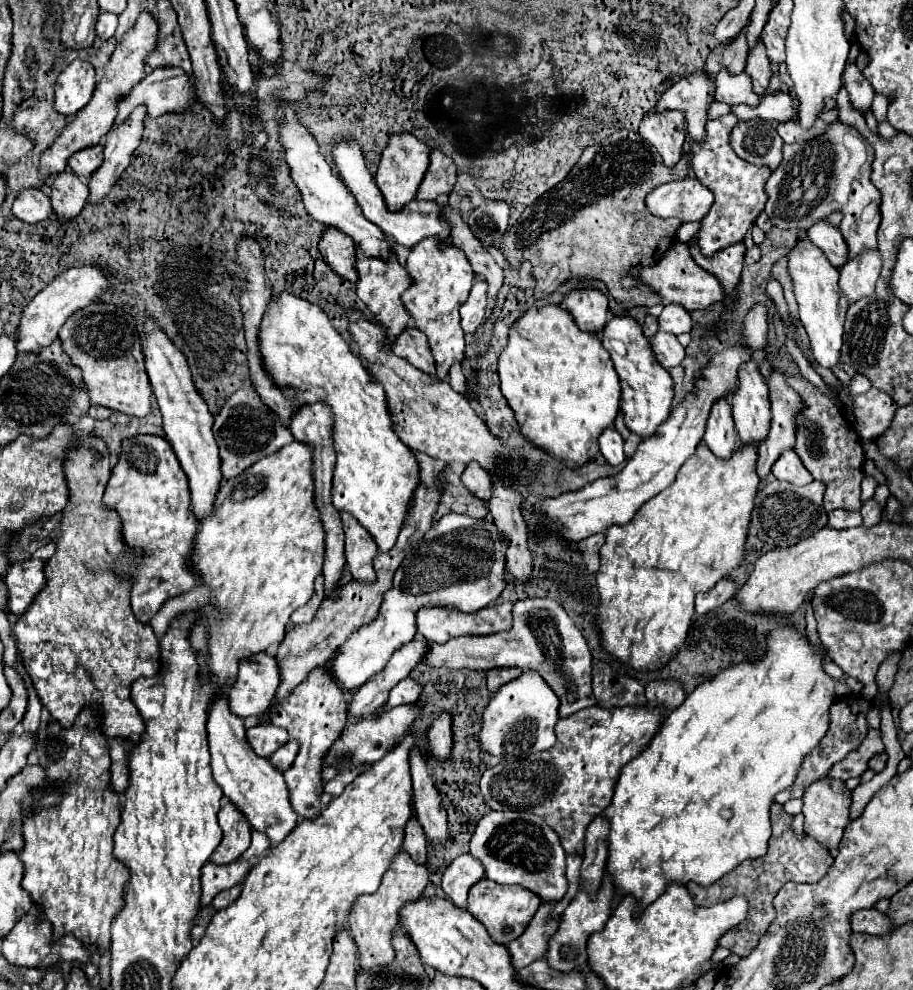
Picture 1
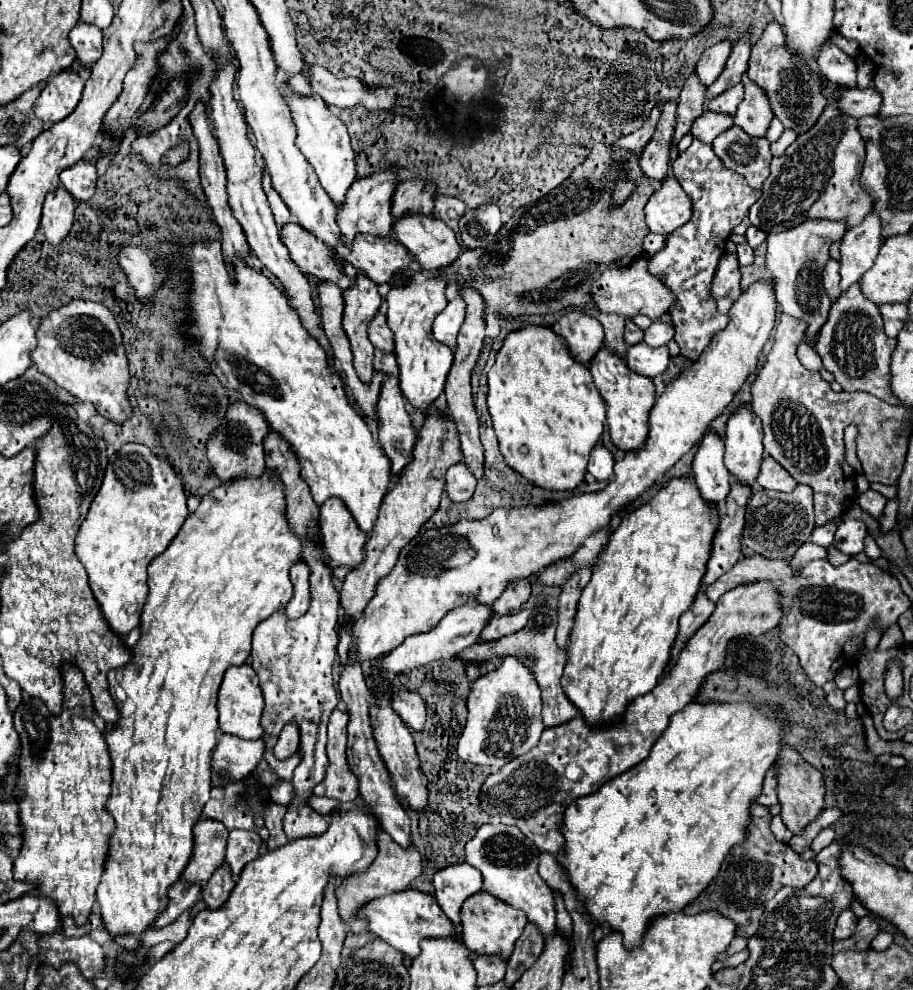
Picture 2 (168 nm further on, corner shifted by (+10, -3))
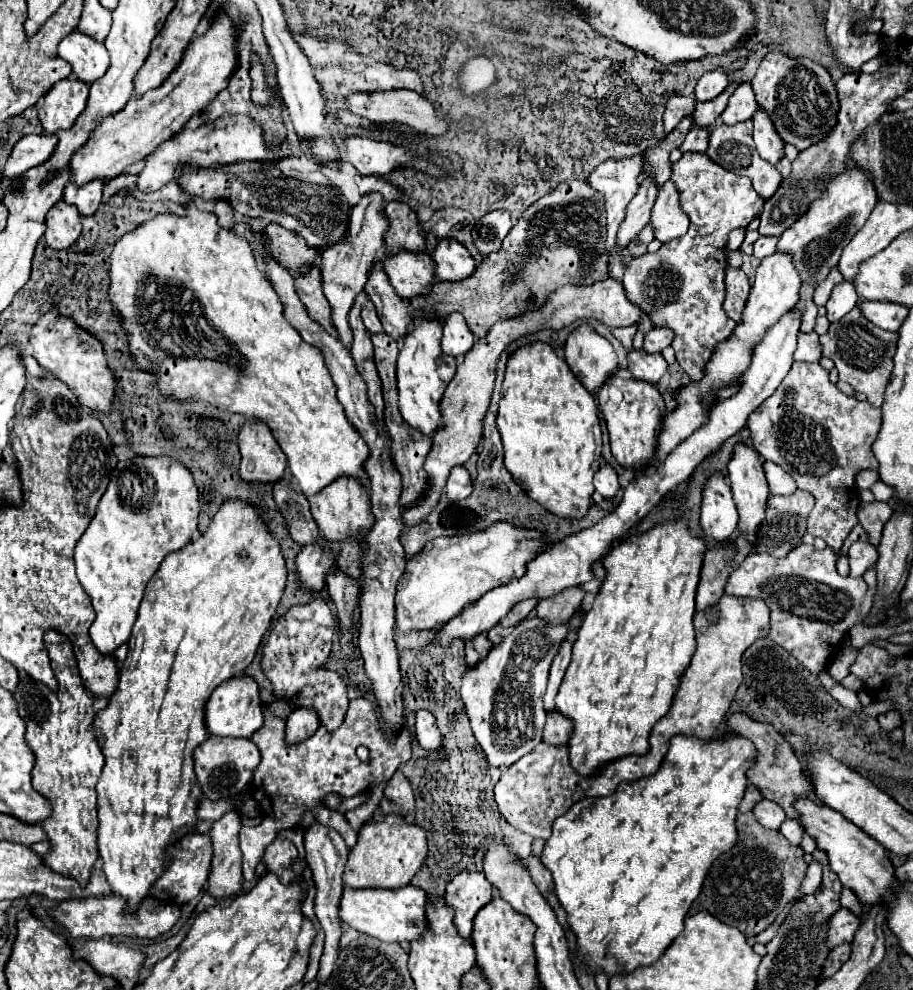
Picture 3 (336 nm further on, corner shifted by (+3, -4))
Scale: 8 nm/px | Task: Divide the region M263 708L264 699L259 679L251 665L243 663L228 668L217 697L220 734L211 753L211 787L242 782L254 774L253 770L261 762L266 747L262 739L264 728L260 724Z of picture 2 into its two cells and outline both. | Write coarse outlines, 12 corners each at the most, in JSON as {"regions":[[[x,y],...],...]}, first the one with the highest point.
{"regions":[[[251,665],[226,670],[220,734],[258,740],[264,699]],[[219,734],[211,787],[249,779],[265,742]]]}

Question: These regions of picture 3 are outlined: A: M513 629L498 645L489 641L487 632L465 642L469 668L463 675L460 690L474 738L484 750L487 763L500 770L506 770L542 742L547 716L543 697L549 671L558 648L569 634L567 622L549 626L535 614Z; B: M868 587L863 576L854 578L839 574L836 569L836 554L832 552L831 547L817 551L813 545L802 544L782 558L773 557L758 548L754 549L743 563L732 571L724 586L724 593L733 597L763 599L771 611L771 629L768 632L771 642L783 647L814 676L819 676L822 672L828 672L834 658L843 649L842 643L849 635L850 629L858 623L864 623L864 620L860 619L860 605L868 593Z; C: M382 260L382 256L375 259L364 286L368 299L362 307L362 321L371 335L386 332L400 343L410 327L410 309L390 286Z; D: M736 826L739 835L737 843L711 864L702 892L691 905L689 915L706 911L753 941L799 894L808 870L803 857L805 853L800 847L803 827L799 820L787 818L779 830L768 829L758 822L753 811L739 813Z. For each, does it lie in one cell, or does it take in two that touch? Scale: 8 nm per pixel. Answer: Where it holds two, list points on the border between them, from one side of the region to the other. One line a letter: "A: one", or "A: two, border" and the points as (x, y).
A: two, border (494, 645), (483, 659), (469, 668)
B: one
C: two, border (368, 298), (375, 306), (375, 311), (383, 331)
D: two, border (779, 830), (790, 843), (799, 846)

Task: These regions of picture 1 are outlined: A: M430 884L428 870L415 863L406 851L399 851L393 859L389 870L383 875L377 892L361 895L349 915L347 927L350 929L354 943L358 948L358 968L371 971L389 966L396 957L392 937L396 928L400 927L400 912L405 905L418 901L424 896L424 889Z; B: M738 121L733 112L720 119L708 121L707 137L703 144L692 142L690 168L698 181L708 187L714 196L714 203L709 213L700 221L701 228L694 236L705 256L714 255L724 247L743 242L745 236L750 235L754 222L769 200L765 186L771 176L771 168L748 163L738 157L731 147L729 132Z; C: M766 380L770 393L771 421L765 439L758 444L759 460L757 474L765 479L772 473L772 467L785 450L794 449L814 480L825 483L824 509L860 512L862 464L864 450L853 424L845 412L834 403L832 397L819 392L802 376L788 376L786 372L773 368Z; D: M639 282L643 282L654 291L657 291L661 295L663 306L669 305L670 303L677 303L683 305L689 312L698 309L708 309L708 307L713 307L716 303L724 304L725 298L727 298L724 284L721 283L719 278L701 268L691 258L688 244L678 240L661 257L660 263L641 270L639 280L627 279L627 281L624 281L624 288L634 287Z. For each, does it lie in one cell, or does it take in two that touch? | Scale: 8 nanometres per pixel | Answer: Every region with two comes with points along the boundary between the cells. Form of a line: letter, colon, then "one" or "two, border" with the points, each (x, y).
A: one
B: one
C: two, border (788, 376), (788, 383), (806, 404), (806, 407), (796, 417), (794, 448)
D: one

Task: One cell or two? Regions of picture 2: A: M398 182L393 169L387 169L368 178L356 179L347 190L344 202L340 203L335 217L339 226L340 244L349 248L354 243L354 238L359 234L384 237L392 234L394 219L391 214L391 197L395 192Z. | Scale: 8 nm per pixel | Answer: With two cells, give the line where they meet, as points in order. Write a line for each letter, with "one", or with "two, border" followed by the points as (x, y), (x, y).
A: one

